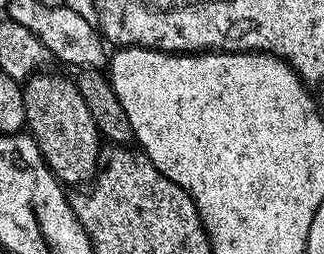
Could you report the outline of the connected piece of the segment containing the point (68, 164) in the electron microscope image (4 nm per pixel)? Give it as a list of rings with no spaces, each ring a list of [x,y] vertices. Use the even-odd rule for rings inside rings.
[[[42,73],[27,80],[22,88],[26,127],[59,183],[67,188],[89,184],[100,170],[100,136],[96,121],[92,121],[92,113],[88,113],[88,105],[84,105],[77,82],[45,75]]]

